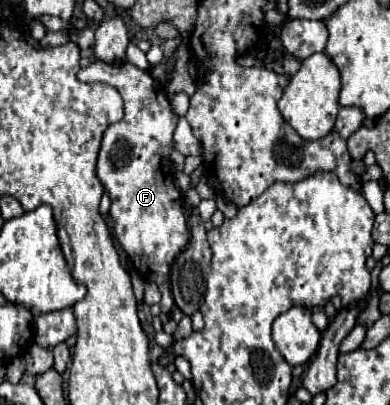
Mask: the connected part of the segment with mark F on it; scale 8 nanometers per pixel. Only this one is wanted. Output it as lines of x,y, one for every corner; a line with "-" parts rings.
94,61
90,67
82,69
78,73
80,81
110,81
110,85
114,89
118,89
118,93
124,99
124,119
118,123
112,123
102,139
102,147
100,147
100,155
98,155
98,179
102,181
106,193
112,199
112,207
110,207
110,217
113,220
114,238
134,263
134,267
138,269
138,273
142,275
144,281
154,281
162,293
162,301
160,307
164,313
170,313
174,299
172,299
172,291
170,291
170,265
176,259
176,255
186,247
188,239
190,239
190,231
186,225
186,217
182,211
182,193
176,189
174,185
174,177
172,177
172,169
168,165
168,157
170,151
174,149
172,143
172,133
176,129
178,123
178,115
172,113
172,107
166,99
166,93
162,91
162,87
158,87
154,83
154,79
150,77
148,71
142,71
130,63
120,63
120,65
110,65
104,61

